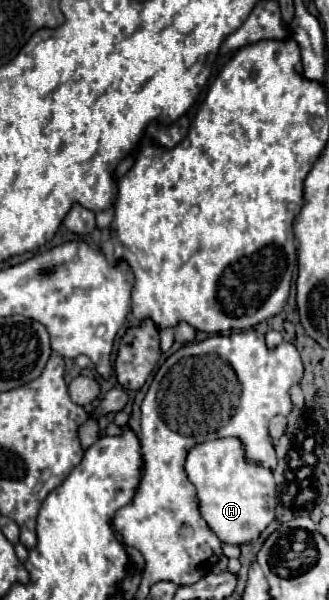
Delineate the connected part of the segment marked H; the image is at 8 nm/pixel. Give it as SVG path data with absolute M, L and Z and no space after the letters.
M225 437L195 445L187 453L185 471L197 489L203 519L223 543L243 545L251 539L257 539L259 533L273 521L277 505L273 471L251 461L245 455L241 439Z

